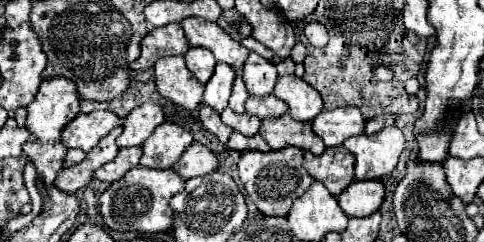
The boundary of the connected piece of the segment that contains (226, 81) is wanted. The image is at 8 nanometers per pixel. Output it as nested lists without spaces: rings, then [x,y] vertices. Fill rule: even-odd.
[[[217,63],[213,77],[205,85],[203,105],[209,105],[213,111],[221,113],[229,103],[233,81],[235,81],[235,71],[231,71],[231,67],[227,67],[225,63]]]

